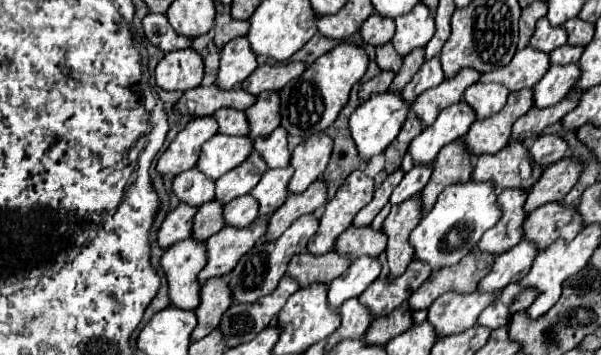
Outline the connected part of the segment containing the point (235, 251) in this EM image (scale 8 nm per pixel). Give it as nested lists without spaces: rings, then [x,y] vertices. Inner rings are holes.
[[[257,220],[245,230],[225,226],[209,240],[205,240],[207,264],[199,272],[197,280],[203,284],[209,278],[229,274],[229,270],[239,262],[239,258],[247,254],[255,246],[255,242],[265,234],[265,224],[267,220]]]

